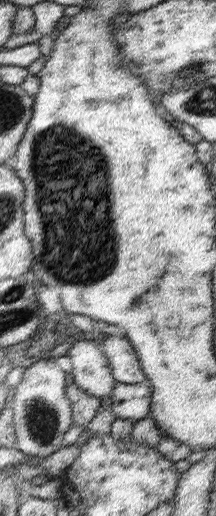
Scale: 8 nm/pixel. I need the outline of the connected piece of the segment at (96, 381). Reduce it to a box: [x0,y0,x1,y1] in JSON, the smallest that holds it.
[68,340,118,398]

